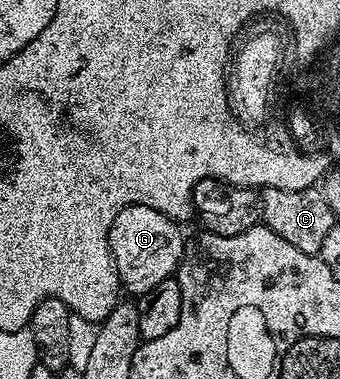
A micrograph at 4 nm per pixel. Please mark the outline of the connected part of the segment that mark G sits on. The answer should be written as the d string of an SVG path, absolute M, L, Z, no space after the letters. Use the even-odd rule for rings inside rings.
M132 204L115 214L115 222L111 222L109 231L109 245L117 277L121 279L126 293L140 294L151 290L151 286L159 286L159 282L170 279L176 273L187 243L186 237L181 237L177 228L180 227L174 221L151 206Z

